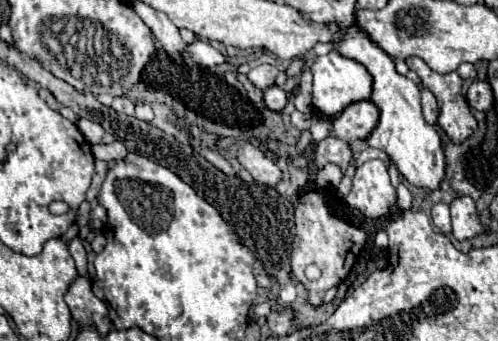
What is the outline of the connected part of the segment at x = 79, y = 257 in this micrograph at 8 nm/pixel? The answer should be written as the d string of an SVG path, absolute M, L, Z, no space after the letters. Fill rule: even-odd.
M78 236L75 237L68 244L68 249L75 261L78 273L90 279L90 276L86 268L87 267L87 260L86 260L87 254L83 246L83 241Z

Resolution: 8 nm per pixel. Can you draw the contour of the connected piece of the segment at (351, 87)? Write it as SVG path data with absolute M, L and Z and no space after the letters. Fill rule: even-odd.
M330 51L324 57L318 57L310 69L312 69L312 75L314 75L312 103L324 115L334 115L334 113L342 111L344 107L348 107L350 103L364 101L364 99L370 97L372 77L368 77L368 71L360 63L356 63L352 59L346 59L336 51Z

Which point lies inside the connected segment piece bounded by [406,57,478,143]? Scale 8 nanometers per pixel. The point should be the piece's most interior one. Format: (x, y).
(456, 120)

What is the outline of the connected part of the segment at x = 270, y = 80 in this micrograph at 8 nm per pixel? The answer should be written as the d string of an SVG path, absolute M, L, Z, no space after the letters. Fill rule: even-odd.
M254 67L248 77L250 77L250 81L252 81L256 87L260 87L260 89L264 91L264 89L268 89L270 85L274 85L276 75L278 75L278 69L276 69L276 67Z

